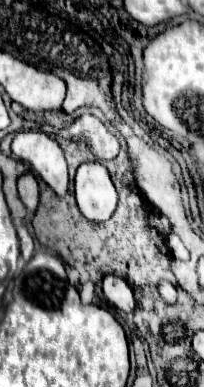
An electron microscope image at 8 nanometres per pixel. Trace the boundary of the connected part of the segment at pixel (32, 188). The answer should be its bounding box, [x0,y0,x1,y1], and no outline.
[18,172,40,214]

